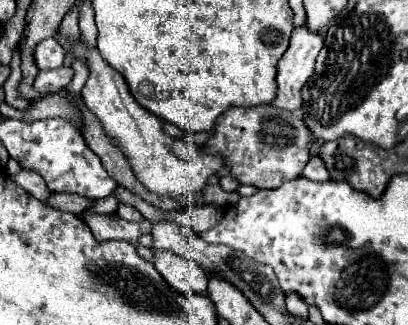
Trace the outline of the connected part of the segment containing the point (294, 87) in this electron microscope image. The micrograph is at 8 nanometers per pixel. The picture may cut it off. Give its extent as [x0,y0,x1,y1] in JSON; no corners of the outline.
[272,25,322,109]

